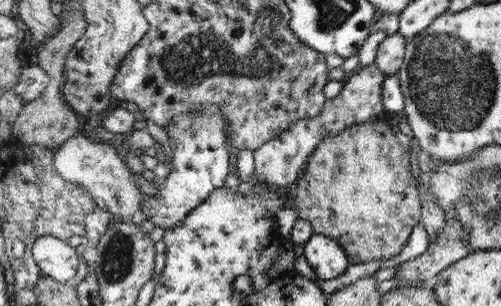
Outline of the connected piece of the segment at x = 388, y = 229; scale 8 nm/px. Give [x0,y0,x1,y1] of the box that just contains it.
[289,121,421,264]

